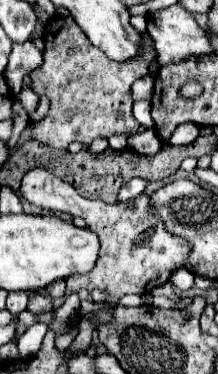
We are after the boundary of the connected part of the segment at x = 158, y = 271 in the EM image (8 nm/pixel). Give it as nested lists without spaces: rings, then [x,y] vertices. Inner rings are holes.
[[[44,168],[30,170],[22,180],[20,192],[34,206],[54,210],[54,212],[56,210],[68,212],[72,216],[82,218],[86,222],[86,226],[98,234],[100,244],[102,244],[96,268],[88,274],[82,274],[82,276],[74,274],[66,280],[66,284],[68,284],[66,296],[70,296],[72,292],[78,292],[80,288],[86,288],[86,290],[100,288],[108,294],[104,302],[110,308],[100,310],[92,318],[80,322],[78,336],[72,340],[72,344],[67,349],[68,352],[80,354],[80,352],[88,350],[88,346],[92,344],[92,332],[96,330],[98,324],[106,324],[108,320],[112,320],[112,308],[118,304],[118,300],[122,296],[148,294],[152,288],[162,286],[180,266],[184,266],[190,246],[182,238],[170,234],[164,228],[164,224],[160,222],[160,218],[156,218],[148,212],[148,196],[146,194],[140,194],[138,198],[134,198],[126,204],[106,204],[100,200],[88,200],[88,198],[82,198],[76,192],[76,188],[62,182],[60,178],[56,178],[52,172],[44,170]]]

